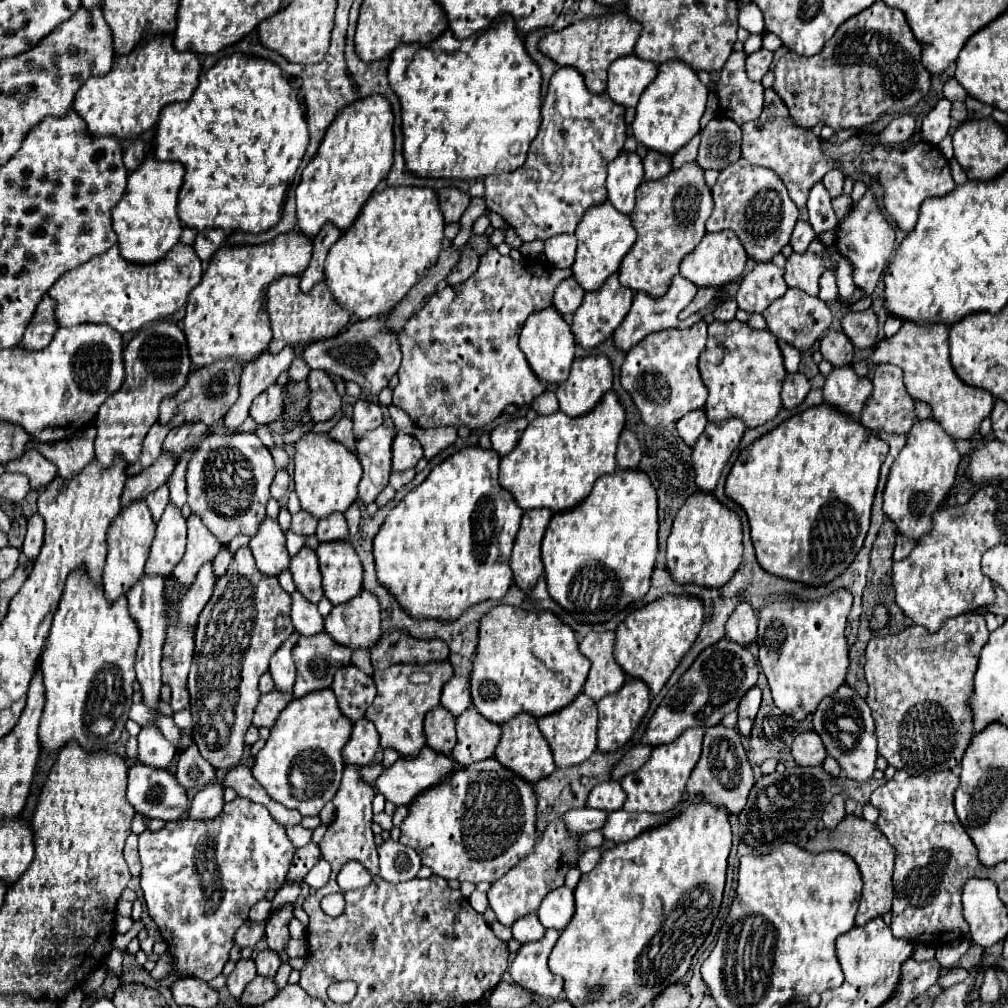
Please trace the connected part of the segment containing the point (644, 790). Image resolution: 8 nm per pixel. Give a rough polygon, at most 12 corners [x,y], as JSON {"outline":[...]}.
{"outline":[[703,729],[655,747],[623,777],[623,809],[665,813],[683,799]]}

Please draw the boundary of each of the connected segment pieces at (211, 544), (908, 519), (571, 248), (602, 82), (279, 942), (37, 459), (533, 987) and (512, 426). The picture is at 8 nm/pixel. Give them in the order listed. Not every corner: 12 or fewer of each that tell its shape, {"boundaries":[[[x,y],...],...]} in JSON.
{"boundaries":[[[199,515],[187,517],[187,551],[173,577],[191,585],[199,567],[213,561],[219,539]],[[929,417],[891,465],[885,515],[919,539],[961,455]],[[575,235],[545,241],[545,257],[553,267],[571,267]],[[601,15],[547,33],[539,49],[573,65],[593,93],[607,69],[631,55],[641,25]],[[293,905],[273,911],[265,935],[271,949],[289,961],[283,947],[289,939],[287,925]],[[39,451],[23,457],[5,465],[5,471],[23,473],[31,487],[45,487],[57,469]],[[559,931],[517,951],[509,973],[539,997],[559,999],[563,979],[547,967]],[[517,417],[491,431],[493,449],[505,457],[529,421]]]}

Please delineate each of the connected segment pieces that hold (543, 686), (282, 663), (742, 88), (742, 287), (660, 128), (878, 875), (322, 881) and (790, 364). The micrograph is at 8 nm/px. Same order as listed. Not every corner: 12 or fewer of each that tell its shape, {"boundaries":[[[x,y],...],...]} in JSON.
{"boundaries":[[[551,611],[479,621],[475,709],[501,725],[581,693],[589,661]],[[299,635],[273,655],[269,675],[275,691],[293,695],[295,665],[291,647]],[[747,55],[721,69],[721,113],[743,125],[761,115],[763,85],[745,73]],[[757,263],[739,283],[739,309],[763,313],[787,291],[783,269]],[[661,63],[643,91],[635,139],[673,155],[699,131],[709,89]],[[845,815],[805,845],[853,857],[863,877],[855,925],[893,901],[895,849],[863,817]],[[321,859],[309,873],[305,883],[313,889],[327,885],[331,867]],[[779,339],[778,344],[785,369],[795,373],[801,361],[799,353],[791,343]]]}

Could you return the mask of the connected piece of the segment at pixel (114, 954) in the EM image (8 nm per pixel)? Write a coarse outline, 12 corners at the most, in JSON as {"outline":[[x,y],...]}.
{"outline":[[113,949],[109,953],[107,969],[121,977],[123,951]]}

